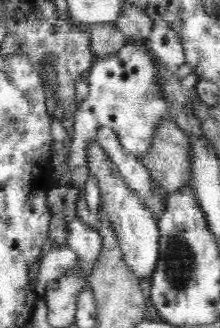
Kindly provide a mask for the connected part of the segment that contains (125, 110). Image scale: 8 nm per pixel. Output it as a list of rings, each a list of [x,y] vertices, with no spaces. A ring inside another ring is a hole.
[[[126,44],[109,56],[95,57],[84,78],[88,81],[89,91],[80,103],[74,103],[73,111],[69,114],[70,167],[87,165],[88,149],[97,143],[98,131],[103,127],[111,128],[120,144],[136,157],[139,157],[139,152],[147,151],[147,141],[151,137],[152,125],[160,119],[160,116],[169,118],[168,108],[165,107],[163,98],[159,95],[159,86],[155,85],[155,70],[148,61],[148,55]]]

